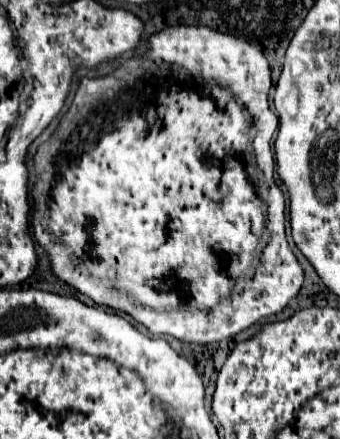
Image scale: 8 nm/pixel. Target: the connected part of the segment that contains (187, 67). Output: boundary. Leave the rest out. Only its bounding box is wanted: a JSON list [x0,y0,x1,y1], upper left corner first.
[34,27,304,343]

